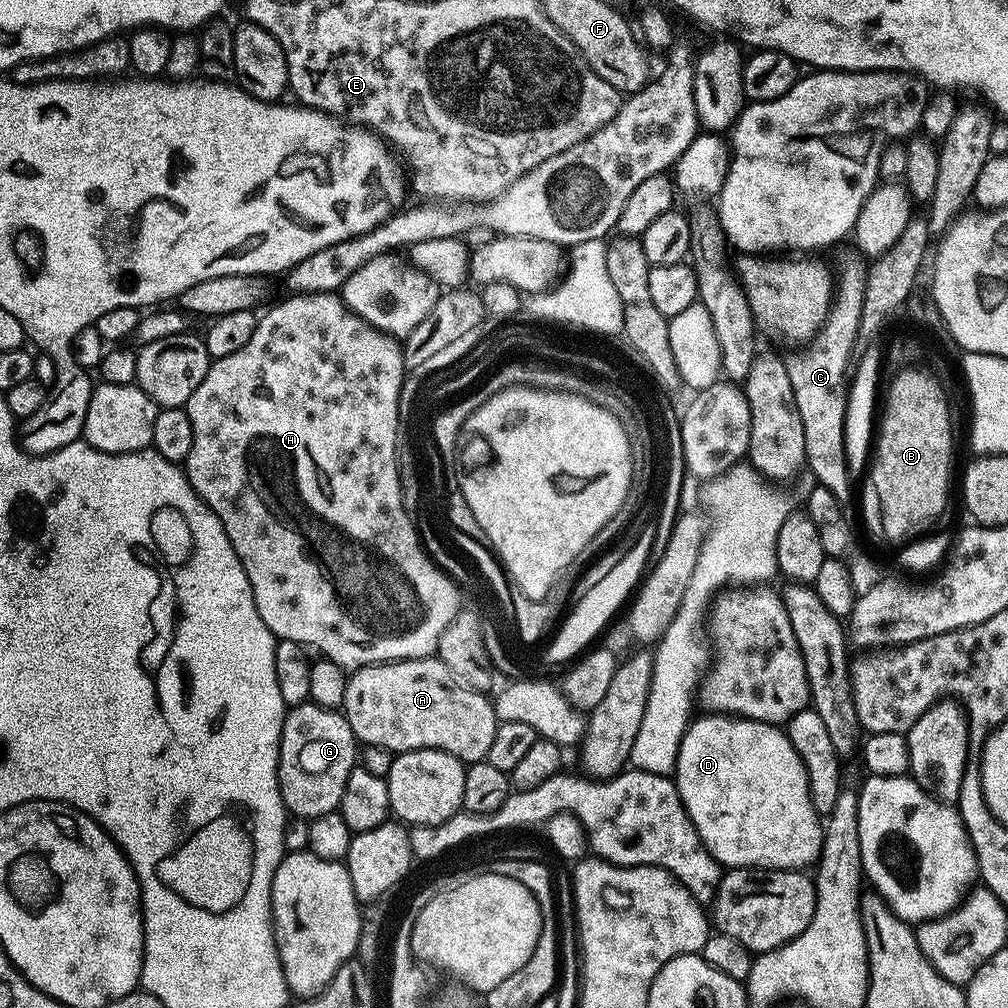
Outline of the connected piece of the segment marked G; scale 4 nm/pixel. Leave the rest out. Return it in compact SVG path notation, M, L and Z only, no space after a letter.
M313 702L287 709L280 732L278 782L284 807L295 816L321 816L339 809L346 790L346 778L357 767L358 741L339 711Z

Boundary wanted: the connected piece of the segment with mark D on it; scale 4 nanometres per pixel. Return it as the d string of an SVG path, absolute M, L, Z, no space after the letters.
M735 714L704 715L708 716L698 717L699 715L697 715L689 723L687 730L684 731L684 737L676 755L674 779L680 800L688 812L688 816L694 822L694 826L702 838L702 842L706 846L706 850L719 864L728 868L767 868L769 870L786 868L789 870L804 870L807 869L807 864L815 865L818 860L819 850L823 845L822 820L815 806L812 805L806 766L802 762L798 750L794 750L787 731L775 724L764 724L761 720L746 720Z

